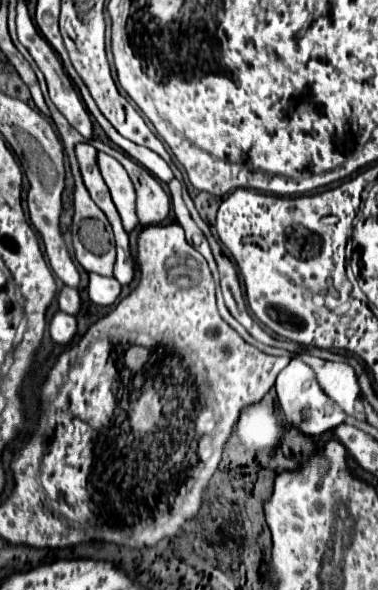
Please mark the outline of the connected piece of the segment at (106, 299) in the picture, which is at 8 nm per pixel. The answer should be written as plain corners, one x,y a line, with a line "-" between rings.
89,273
87,295
97,305
113,305
121,293
121,285
115,277
101,277
97,273

